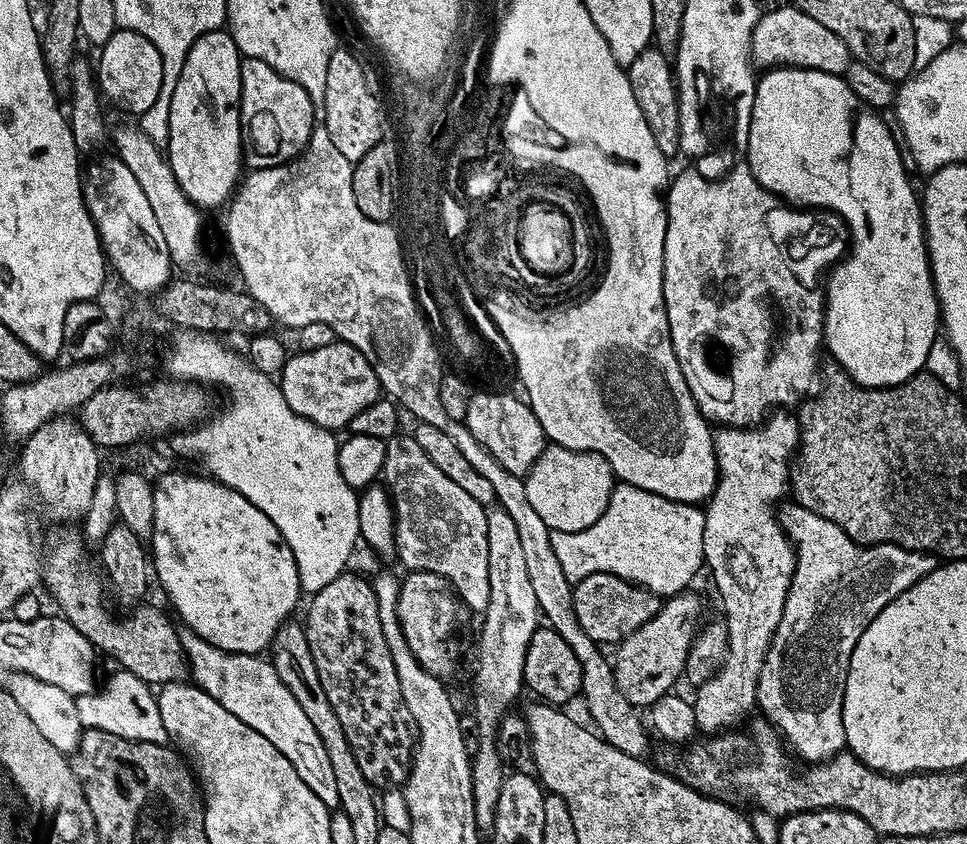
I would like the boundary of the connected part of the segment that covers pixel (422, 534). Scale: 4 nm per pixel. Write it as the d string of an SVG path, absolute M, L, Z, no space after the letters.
M397 434L386 442L382 484L383 487L388 489L388 495L392 497L392 514L396 517L395 559L400 559L405 564L405 569L438 574L449 584L451 591L455 593L463 607L465 604L470 611L483 614L487 608L487 602L490 601L489 543L487 542L487 511L485 505L474 502L474 498L470 498L470 494L466 494L466 490L462 490L462 486L458 486L450 477L442 474L442 470L438 470L438 466L434 466L434 462L430 462L430 458L426 458L426 450L422 450L422 446L418 446L418 442L410 434Z

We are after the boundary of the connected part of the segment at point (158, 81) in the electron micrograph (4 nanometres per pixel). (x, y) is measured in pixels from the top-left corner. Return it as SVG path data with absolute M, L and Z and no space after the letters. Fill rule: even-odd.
M117 27L109 41L98 48L100 61L94 64L94 78L98 83L101 95L124 112L133 112L133 117L140 117L146 110L158 102L158 94L164 81L164 53L134 30Z

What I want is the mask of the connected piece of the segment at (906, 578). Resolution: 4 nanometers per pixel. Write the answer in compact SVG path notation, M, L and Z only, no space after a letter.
M795 502L781 503L778 519L796 549L796 569L789 586L784 617L764 659L760 685L756 687L756 703L759 711L764 711L765 718L777 728L773 729L782 737L783 743L808 760L804 762L826 762L845 747L842 706L850 658L854 646L858 646L858 638L862 638L866 626L870 626L894 598L933 572L938 560L929 552L906 550L897 544L855 544L841 528L834 526L834 522Z

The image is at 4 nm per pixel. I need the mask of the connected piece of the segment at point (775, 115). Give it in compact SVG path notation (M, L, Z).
M775 67L765 71L756 81L756 97L754 98L750 130L748 131L746 162L756 181L775 196L779 196L781 201L792 206L803 206L808 210L827 210L844 219L844 223L848 226L850 251L826 276L824 344L827 351L828 348L832 351L831 359L839 364L857 384L862 384L866 388L892 388L896 384L906 383L911 376L915 376L924 368L926 358L930 354L930 346L937 343L938 329L941 327L942 321L940 319L940 304L936 300L936 288L932 285L932 267L928 261L928 241L924 238L922 204L918 199L917 189L915 192L911 182L908 181L908 172L904 169L905 157L902 155L901 145L898 143L894 132L894 137L892 137L891 130L884 125L884 120L880 117L883 115L872 110L861 110L861 108L860 101L850 90L848 81L843 75L796 67Z

